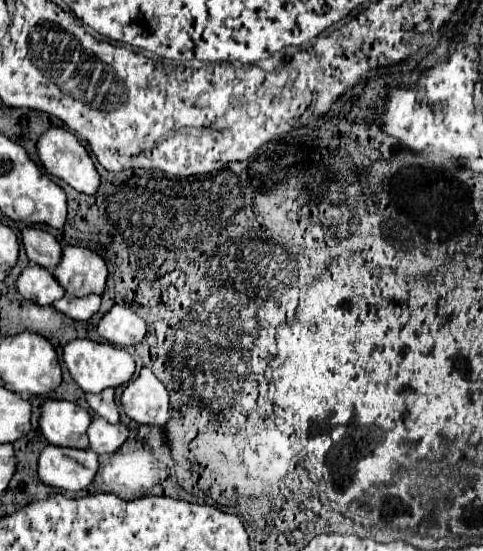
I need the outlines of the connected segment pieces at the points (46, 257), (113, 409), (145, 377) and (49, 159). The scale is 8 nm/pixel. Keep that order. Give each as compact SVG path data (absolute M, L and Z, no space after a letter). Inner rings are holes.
M28 227L22 231L22 241L26 255L32 263L44 265L46 269L54 269L60 263L62 247L48 231L38 227Z
M104 389L96 395L88 393L86 395L86 401L90 405L90 409L98 415L98 417L104 417L106 421L110 423L118 423L120 421L120 415L118 415L118 407L114 403L114 389Z
M142 369L136 381L130 381L122 393L124 413L142 425L166 425L170 419L168 391L150 369Z
M52 127L38 139L36 147L38 147L38 157L40 157L48 175L54 175L54 177L66 181L72 189L76 189L84 195L94 195L98 191L100 175L94 167L94 161L88 155L86 147L80 143L80 139L72 131L62 129L62 127Z

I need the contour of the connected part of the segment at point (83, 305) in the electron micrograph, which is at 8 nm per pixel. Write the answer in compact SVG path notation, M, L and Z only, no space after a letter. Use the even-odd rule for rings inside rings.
M88 295L88 297L62 297L60 301L54 303L54 309L60 311L62 315L74 319L74 321L88 321L92 315L98 313L100 309L100 297L98 295Z

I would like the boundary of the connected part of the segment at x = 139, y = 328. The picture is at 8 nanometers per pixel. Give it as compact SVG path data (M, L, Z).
M114 305L98 323L98 333L106 341L118 347L130 347L144 339L146 323L132 311L122 305Z

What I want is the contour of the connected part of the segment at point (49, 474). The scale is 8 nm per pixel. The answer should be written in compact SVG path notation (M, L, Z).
M48 445L38 459L38 477L48 487L58 487L60 491L82 491L86 489L98 471L98 455L94 451L82 451L82 449L68 449L68 447L54 447Z

